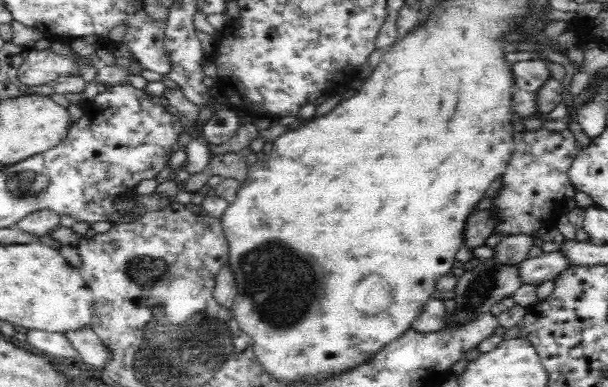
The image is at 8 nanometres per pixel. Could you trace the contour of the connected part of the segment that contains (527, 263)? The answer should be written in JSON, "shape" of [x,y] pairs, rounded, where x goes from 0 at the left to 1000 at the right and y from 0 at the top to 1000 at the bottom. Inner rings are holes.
{"shape":[[[923,643],[905,654],[890,651],[855,677],[855,708],[862,731],[885,739],[893,726],[911,724],[939,685],[936,661]]]}

